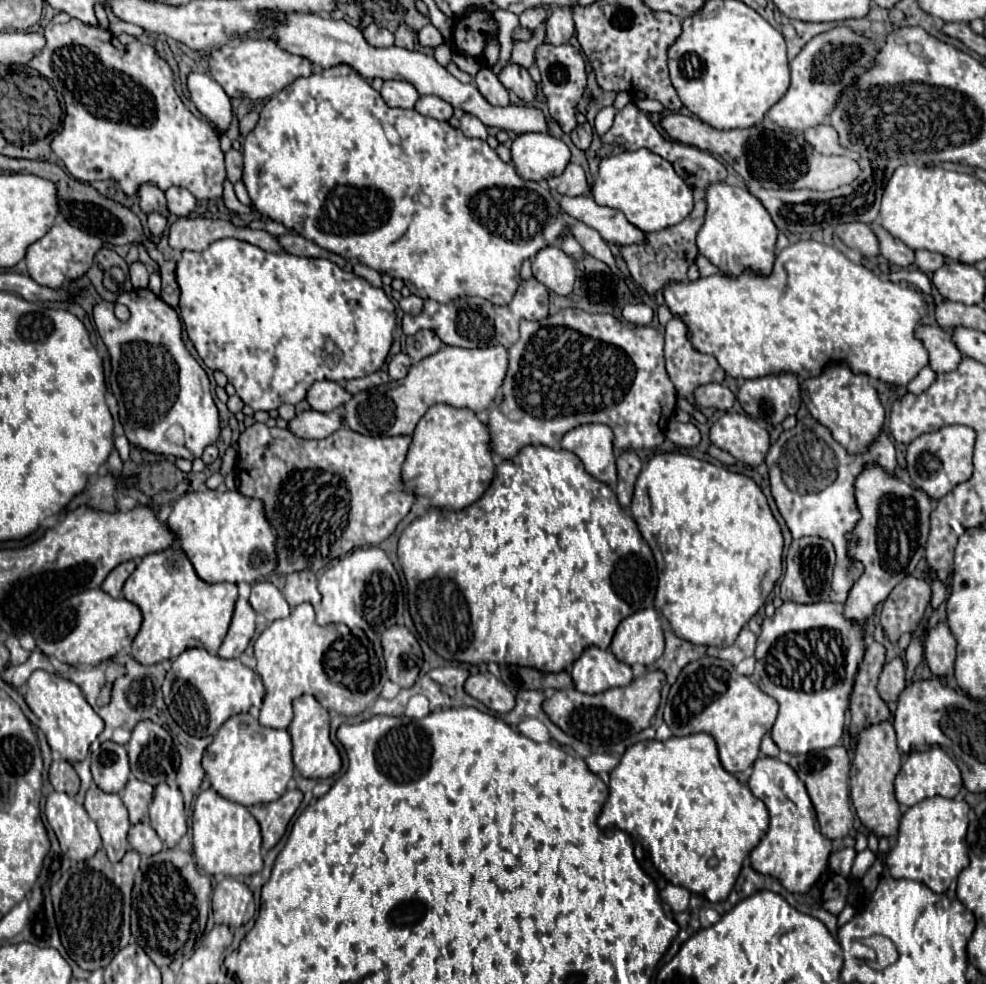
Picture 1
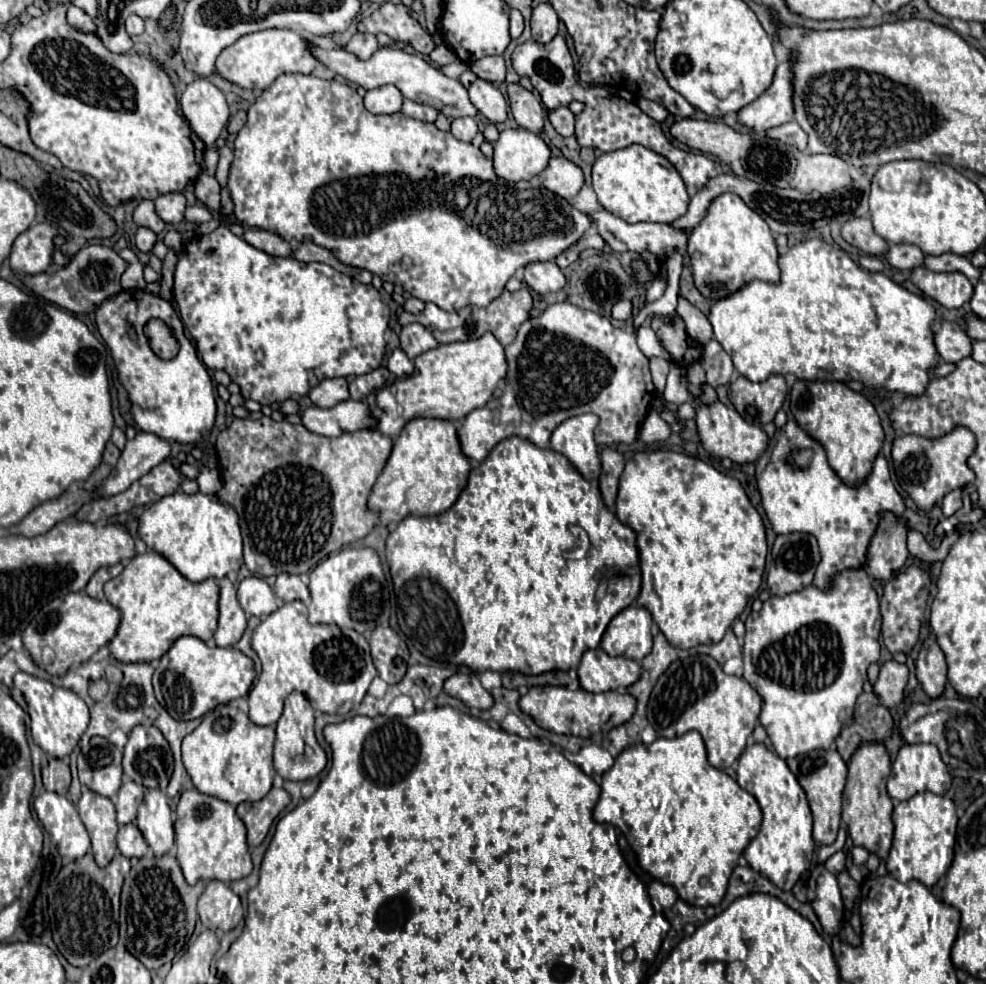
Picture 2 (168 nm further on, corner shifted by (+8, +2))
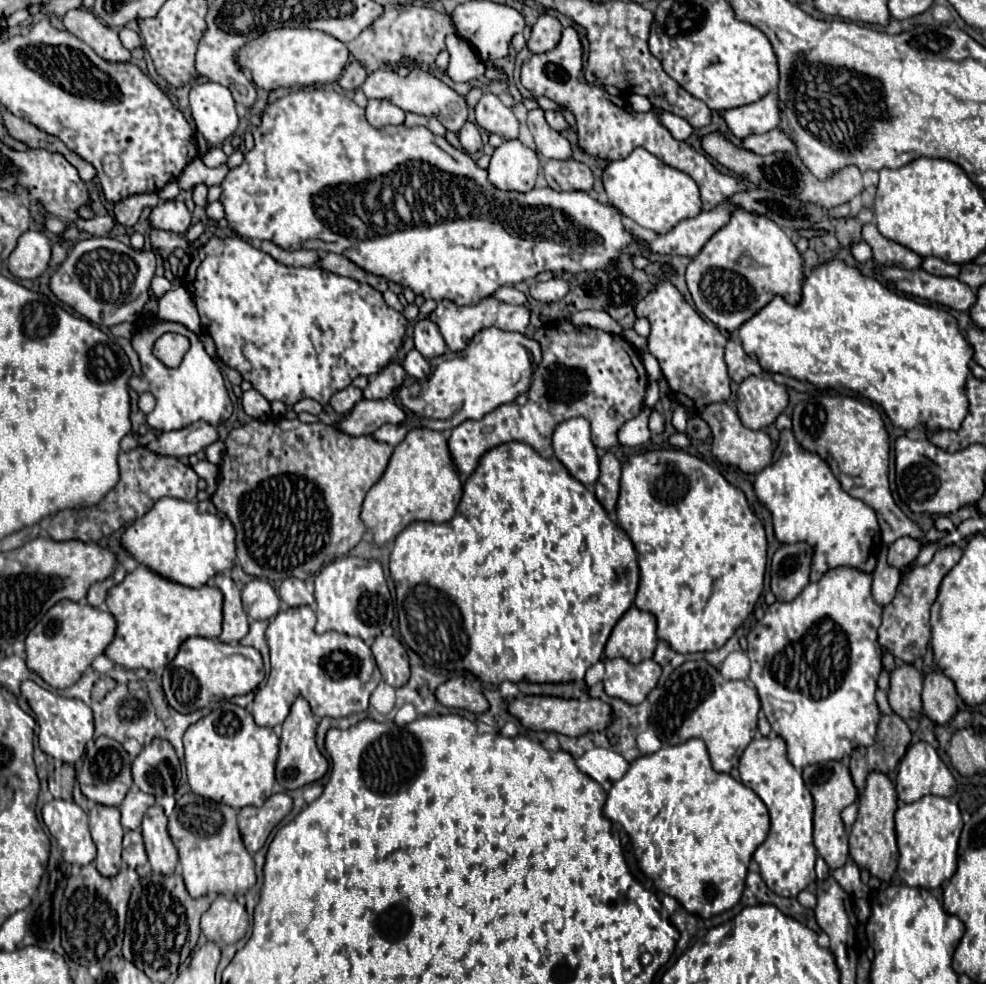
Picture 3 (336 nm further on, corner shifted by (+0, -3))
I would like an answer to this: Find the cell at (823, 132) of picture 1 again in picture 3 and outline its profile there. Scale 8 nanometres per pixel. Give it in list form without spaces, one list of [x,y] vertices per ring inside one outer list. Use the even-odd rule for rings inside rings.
[[[775,128],[771,132],[759,134],[759,136],[745,136],[741,140],[741,148],[763,156],[763,154],[773,154],[773,152],[795,150],[795,144],[779,128]]]

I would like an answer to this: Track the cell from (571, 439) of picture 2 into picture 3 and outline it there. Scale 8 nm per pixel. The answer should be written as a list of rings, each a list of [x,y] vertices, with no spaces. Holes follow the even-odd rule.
[[[581,416],[563,420],[553,430],[553,452],[567,472],[585,486],[591,486],[599,478],[599,456],[591,442],[589,422]]]

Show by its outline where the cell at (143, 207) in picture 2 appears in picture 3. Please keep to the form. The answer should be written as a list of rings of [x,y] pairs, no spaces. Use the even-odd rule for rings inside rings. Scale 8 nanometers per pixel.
[[[151,230],[151,246],[161,254],[165,264],[175,248],[183,248],[186,254],[190,254],[192,248],[191,243],[187,243],[179,234],[165,230]]]

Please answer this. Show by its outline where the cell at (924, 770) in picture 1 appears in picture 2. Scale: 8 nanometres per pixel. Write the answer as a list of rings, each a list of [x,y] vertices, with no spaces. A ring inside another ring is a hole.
[[[919,743],[919,745],[903,745],[899,749],[897,759],[893,763],[893,771],[887,781],[887,791],[891,799],[905,801],[921,791],[933,791],[937,795],[943,795],[949,787],[951,787],[951,775],[947,771],[947,765],[941,761],[941,755],[935,745]]]

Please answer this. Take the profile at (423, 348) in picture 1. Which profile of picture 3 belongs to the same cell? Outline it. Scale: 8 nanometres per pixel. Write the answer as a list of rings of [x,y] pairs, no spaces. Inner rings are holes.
[[[423,318],[415,324],[415,348],[425,358],[435,358],[445,352],[445,348],[447,348],[445,340],[443,340],[437,324],[433,324],[433,320]]]

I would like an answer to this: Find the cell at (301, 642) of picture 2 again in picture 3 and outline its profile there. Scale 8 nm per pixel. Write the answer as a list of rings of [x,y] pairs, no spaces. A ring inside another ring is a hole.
[[[309,606],[289,608],[269,622],[267,644],[271,648],[271,674],[253,700],[253,718],[259,726],[273,728],[283,724],[297,696],[303,696],[319,718],[343,718],[367,710],[369,696],[381,682],[371,648],[363,640],[341,632],[325,632],[319,636],[313,626],[315,612]]]

